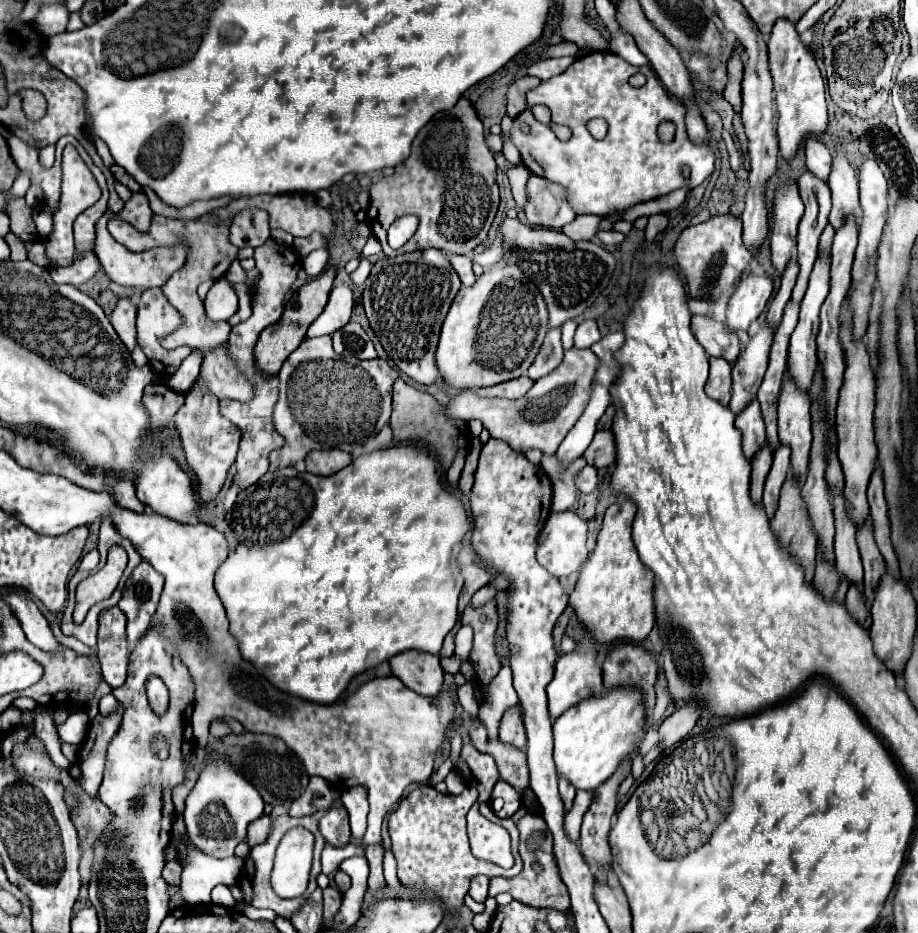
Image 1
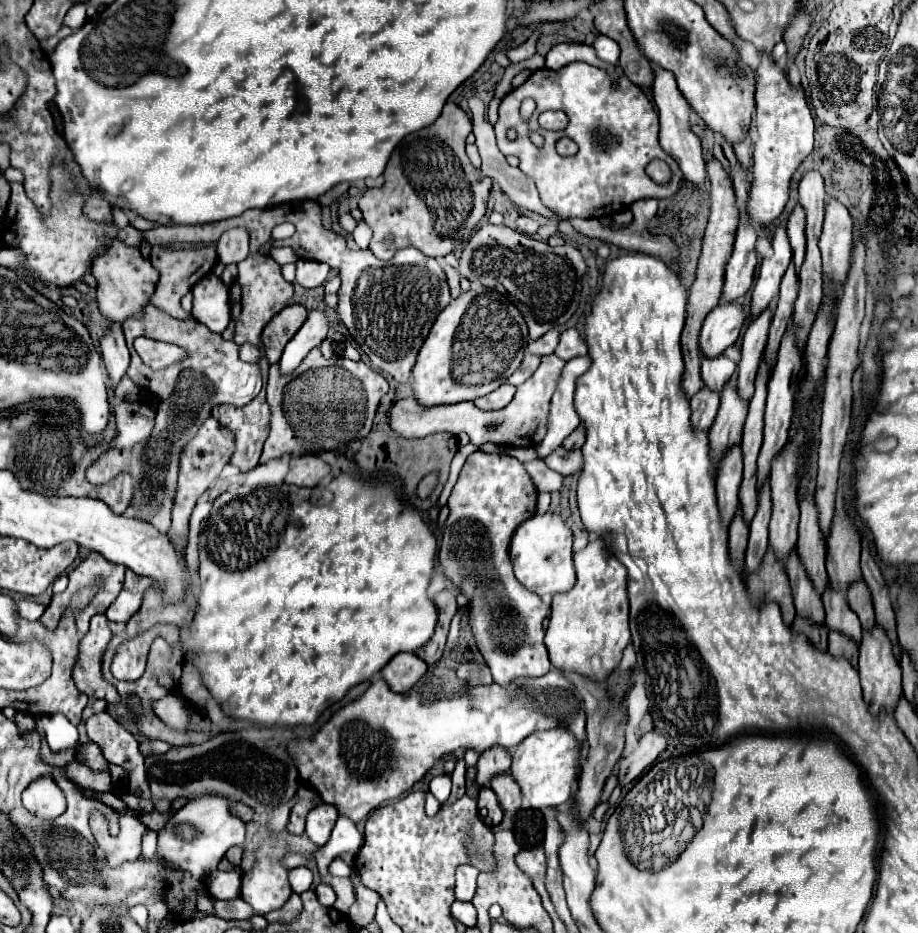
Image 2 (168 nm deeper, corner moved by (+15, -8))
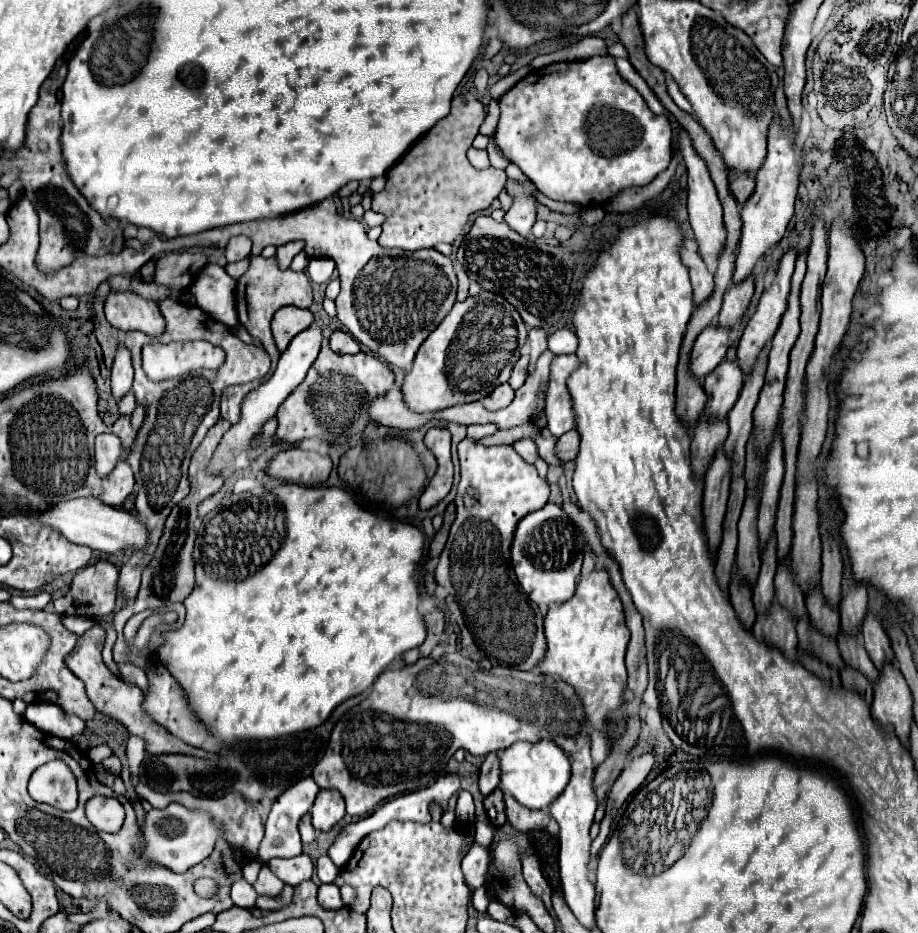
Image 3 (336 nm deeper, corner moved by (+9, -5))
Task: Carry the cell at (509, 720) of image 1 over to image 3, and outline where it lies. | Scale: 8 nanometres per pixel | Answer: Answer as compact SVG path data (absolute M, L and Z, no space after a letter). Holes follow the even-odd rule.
M487 754L481 774L479 774L479 790L483 796L489 796L499 786L499 758L497 754Z

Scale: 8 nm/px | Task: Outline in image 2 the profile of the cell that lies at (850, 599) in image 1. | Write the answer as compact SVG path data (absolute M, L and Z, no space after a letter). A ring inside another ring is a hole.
M829 631L829 653L837 657L843 655L857 667L857 643L839 631Z

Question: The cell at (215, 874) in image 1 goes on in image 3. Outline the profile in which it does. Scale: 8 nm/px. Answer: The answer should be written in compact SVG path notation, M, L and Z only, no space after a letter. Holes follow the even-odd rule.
M239 880L231 888L231 898L233 898L235 906L241 906L241 908L253 908L257 896L259 894L255 892L255 888L247 880Z

